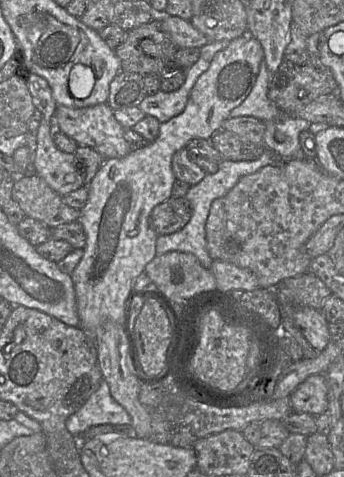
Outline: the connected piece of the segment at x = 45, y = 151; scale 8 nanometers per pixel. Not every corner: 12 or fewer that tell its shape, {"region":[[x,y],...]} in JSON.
{"region":[[55,114],[41,120],[32,167],[59,195],[83,186],[74,154],[54,143]]}

